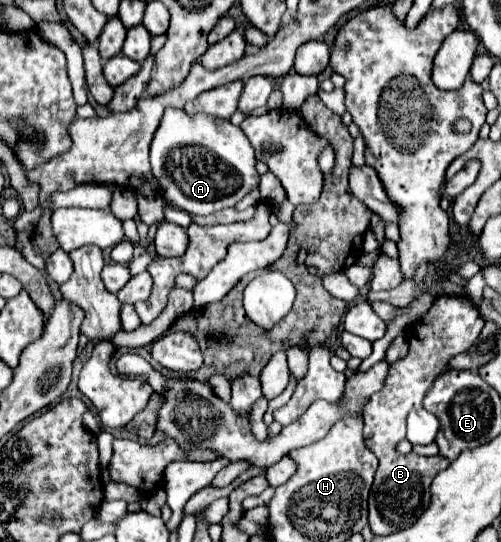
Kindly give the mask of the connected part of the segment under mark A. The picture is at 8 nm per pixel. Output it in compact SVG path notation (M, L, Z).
M165 108L161 124L151 142L151 172L161 184L161 196L175 208L189 214L211 214L235 206L259 184L255 152L247 136L229 120L197 114L189 116L179 108Z

